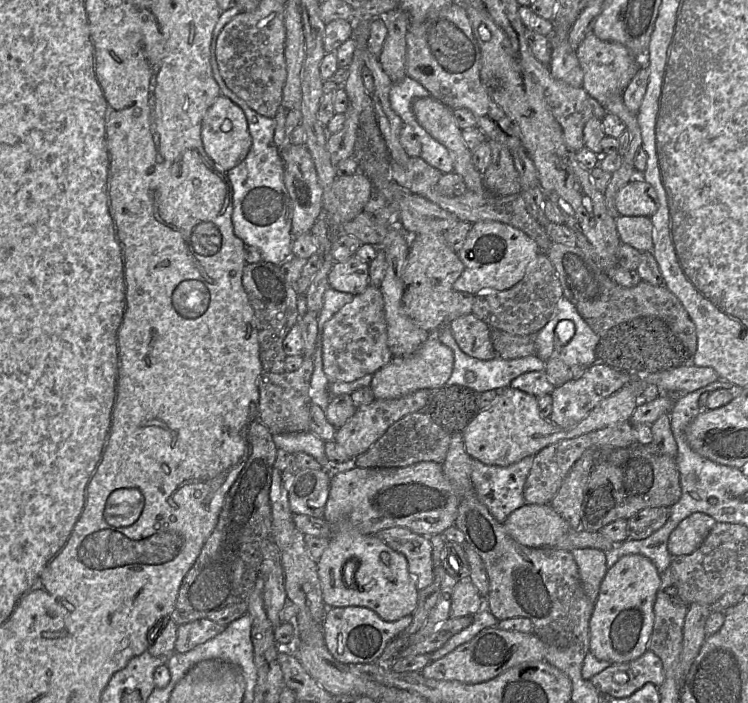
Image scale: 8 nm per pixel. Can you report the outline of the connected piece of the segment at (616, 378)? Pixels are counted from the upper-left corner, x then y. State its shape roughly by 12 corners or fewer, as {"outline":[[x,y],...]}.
{"outline":[[593,364],[555,387],[548,420],[578,425],[634,376]]}

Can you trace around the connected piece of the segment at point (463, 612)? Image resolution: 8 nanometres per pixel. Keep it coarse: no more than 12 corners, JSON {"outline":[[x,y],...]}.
{"outline":[[469,577],[452,593],[451,618],[473,616],[486,607]]}

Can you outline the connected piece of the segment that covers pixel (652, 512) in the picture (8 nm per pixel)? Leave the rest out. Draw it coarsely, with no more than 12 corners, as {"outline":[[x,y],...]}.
{"outline":[[668,507],[645,508],[627,520],[630,540],[660,529]]}

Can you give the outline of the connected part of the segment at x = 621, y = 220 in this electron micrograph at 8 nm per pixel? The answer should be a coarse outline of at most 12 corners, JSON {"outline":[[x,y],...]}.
{"outline":[[619,216],[621,243],[652,252],[654,228],[647,216]]}

